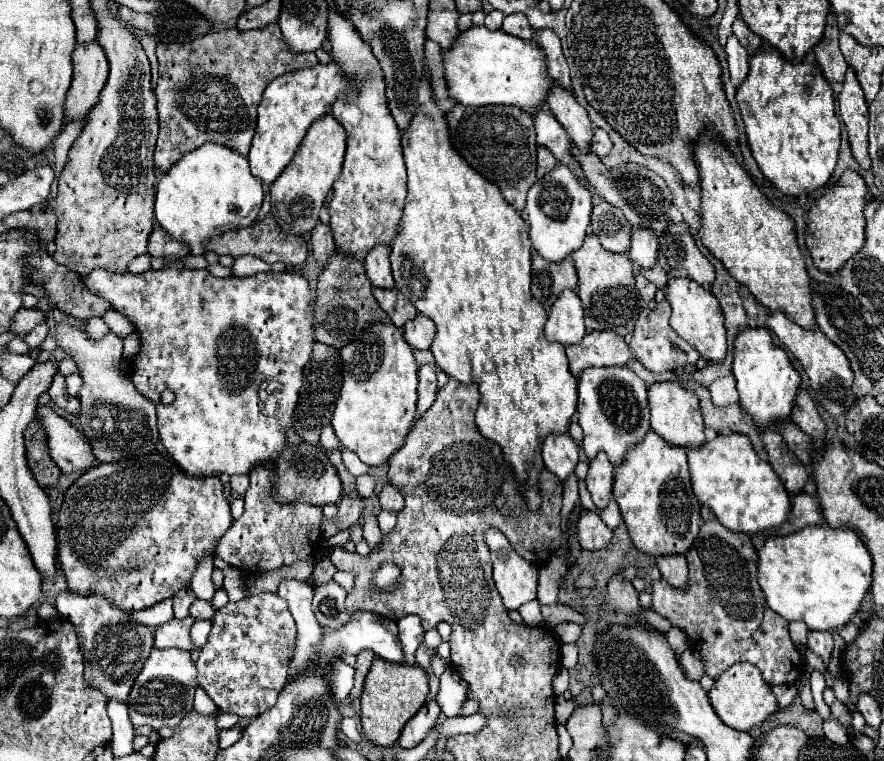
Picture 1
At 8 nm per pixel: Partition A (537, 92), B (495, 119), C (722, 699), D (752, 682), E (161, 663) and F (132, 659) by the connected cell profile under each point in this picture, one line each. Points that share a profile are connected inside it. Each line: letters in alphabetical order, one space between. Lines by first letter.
A
B
C D
E
F

